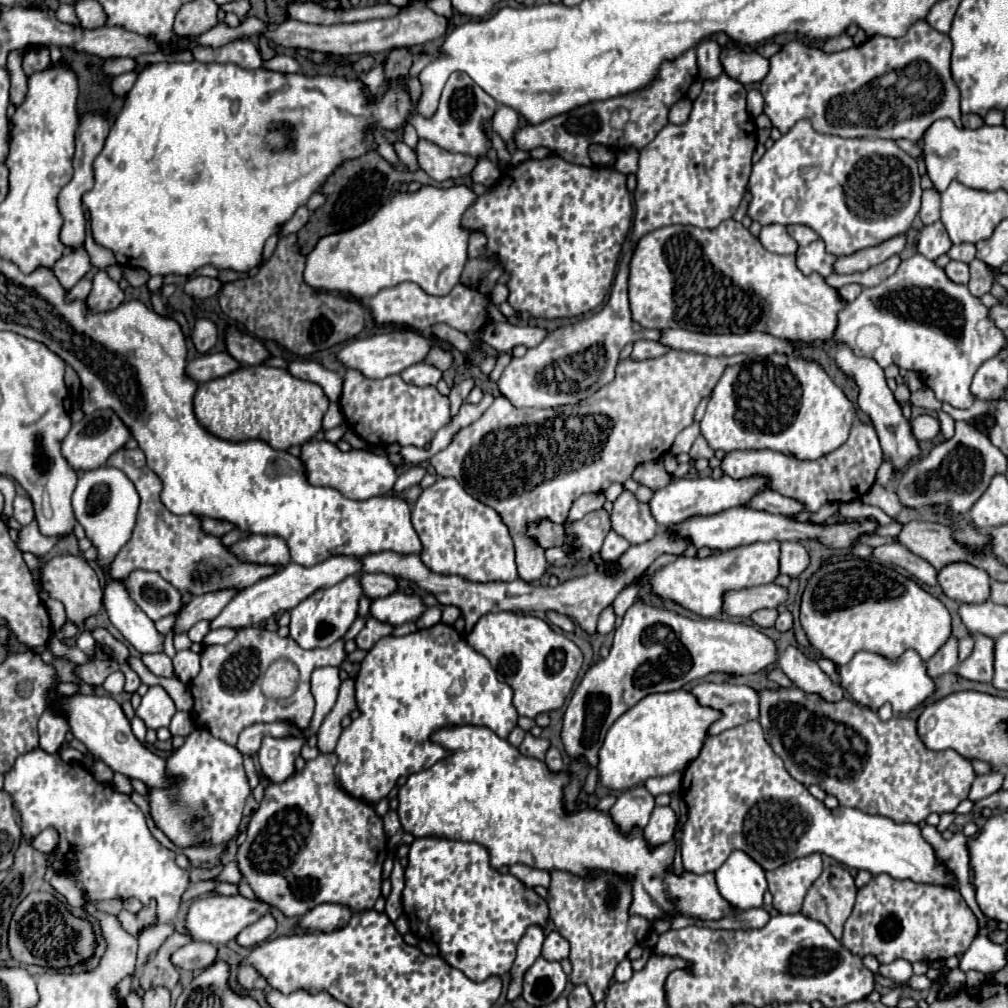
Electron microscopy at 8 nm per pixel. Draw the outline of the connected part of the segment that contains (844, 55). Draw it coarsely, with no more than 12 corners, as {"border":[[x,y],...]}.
{"border":[[951,39],[823,53],[789,41],[761,81],[787,133],[909,139],[961,125]]}

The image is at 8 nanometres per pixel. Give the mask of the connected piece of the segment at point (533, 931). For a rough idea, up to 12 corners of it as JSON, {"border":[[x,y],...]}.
{"border":[[527,927],[517,945],[507,999],[521,995],[523,973],[541,955],[545,929]]}

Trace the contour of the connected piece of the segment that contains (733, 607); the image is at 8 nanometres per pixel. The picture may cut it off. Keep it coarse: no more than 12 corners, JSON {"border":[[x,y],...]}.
{"border":[[777,583],[729,591],[727,615],[749,617],[787,601],[787,587]]}

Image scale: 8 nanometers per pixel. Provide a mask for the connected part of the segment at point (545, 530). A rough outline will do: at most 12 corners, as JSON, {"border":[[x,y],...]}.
{"border":[[541,521],[529,535],[543,549],[567,541],[563,525]]}

